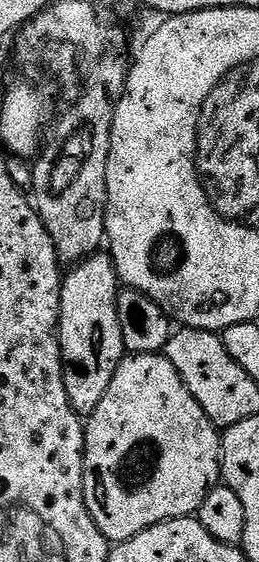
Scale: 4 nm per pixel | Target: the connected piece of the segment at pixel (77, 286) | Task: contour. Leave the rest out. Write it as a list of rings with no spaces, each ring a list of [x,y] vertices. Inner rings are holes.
[[[105,253],[90,255],[70,271],[73,272],[70,275],[68,272],[61,281],[61,319],[57,322],[61,336],[63,385],[78,415],[88,417],[95,413],[95,409],[99,409],[99,401],[103,401],[103,393],[107,393],[107,385],[111,385],[111,377],[115,377],[115,369],[127,354],[123,345],[123,333],[119,329],[117,312],[119,280],[112,258]]]

